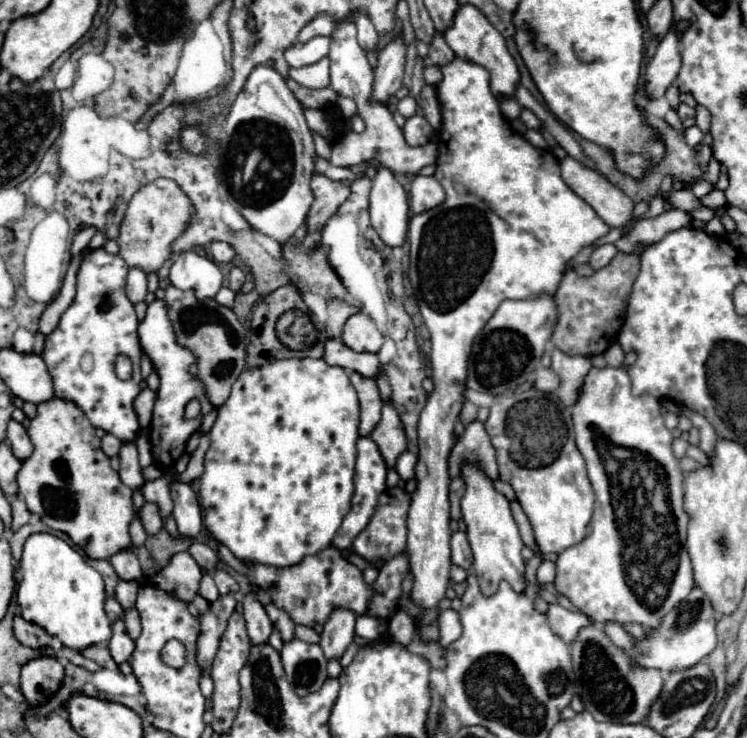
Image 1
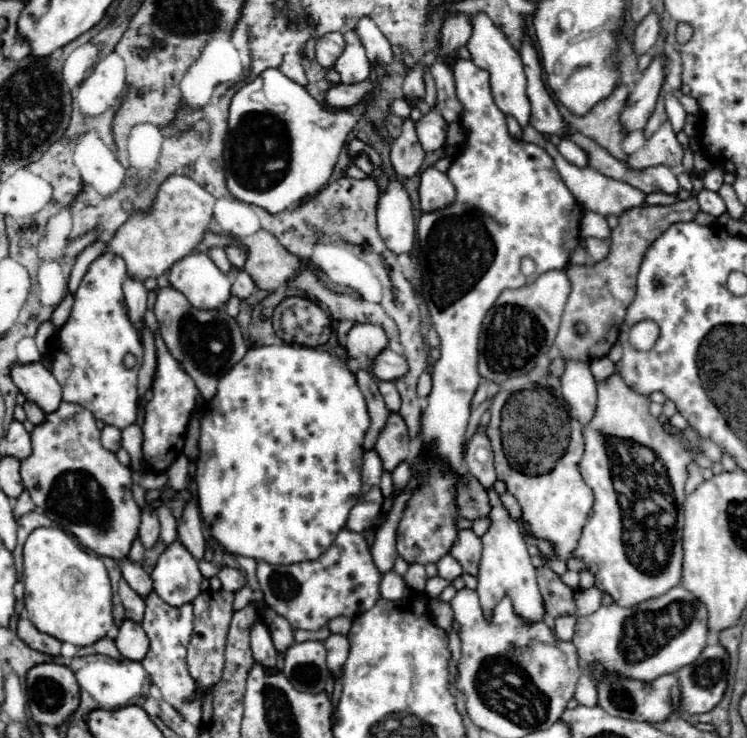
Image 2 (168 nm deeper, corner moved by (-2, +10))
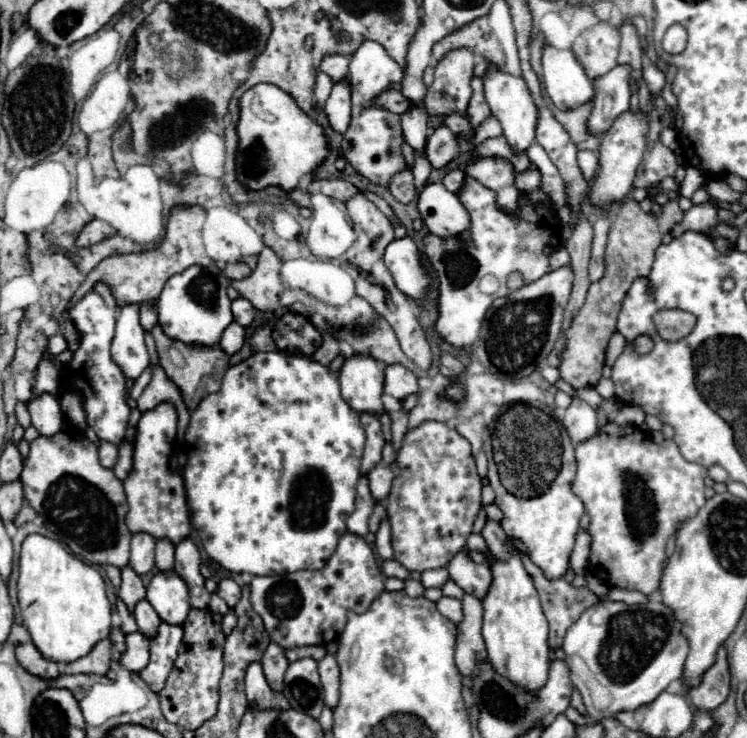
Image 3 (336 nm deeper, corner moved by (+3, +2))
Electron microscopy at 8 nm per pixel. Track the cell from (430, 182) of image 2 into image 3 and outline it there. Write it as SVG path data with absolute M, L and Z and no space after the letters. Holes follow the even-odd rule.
M440 182L426 184L420 190L418 210L426 228L438 236L454 236L468 228L468 212L454 192L448 192Z

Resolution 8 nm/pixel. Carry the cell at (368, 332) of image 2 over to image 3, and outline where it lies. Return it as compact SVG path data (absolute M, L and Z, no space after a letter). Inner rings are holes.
M354 354L340 368L340 388L344 400L356 412L382 412L382 364L368 354Z

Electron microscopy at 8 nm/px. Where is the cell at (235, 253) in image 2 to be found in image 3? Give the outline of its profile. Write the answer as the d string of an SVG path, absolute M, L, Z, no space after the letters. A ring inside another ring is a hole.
M236 262L236 264L228 264L224 268L224 274L230 278L230 280L242 280L244 276L248 276L250 272L250 266L248 264L242 264L242 262Z

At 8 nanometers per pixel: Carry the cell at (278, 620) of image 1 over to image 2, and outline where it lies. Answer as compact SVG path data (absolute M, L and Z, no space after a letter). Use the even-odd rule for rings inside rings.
M265 608L263 612L263 620L269 628L269 634L273 636L273 646L277 648L277 652L285 654L285 648L289 648L289 644L293 644L293 630L289 626L289 622L281 616L277 616L271 608Z

